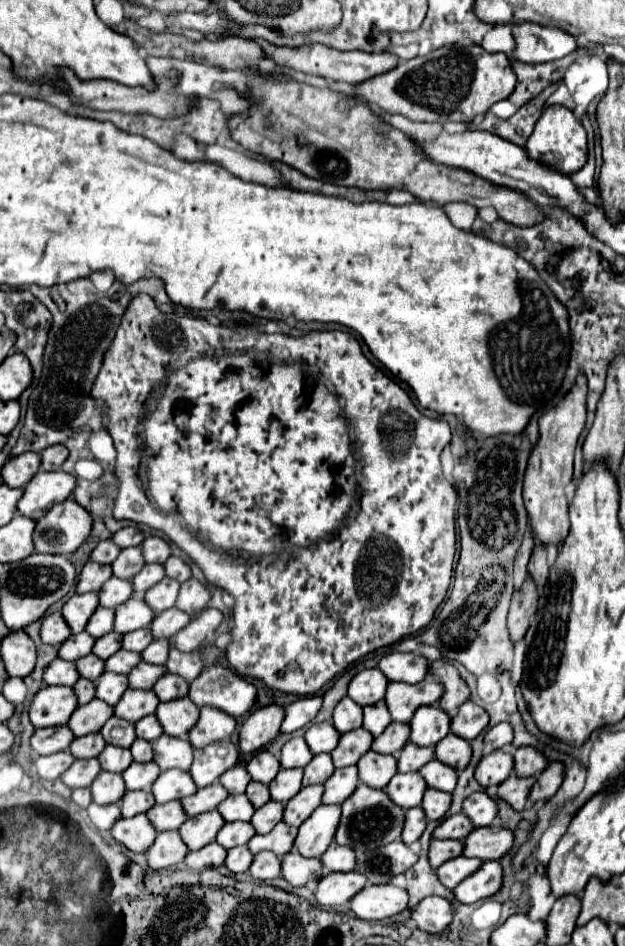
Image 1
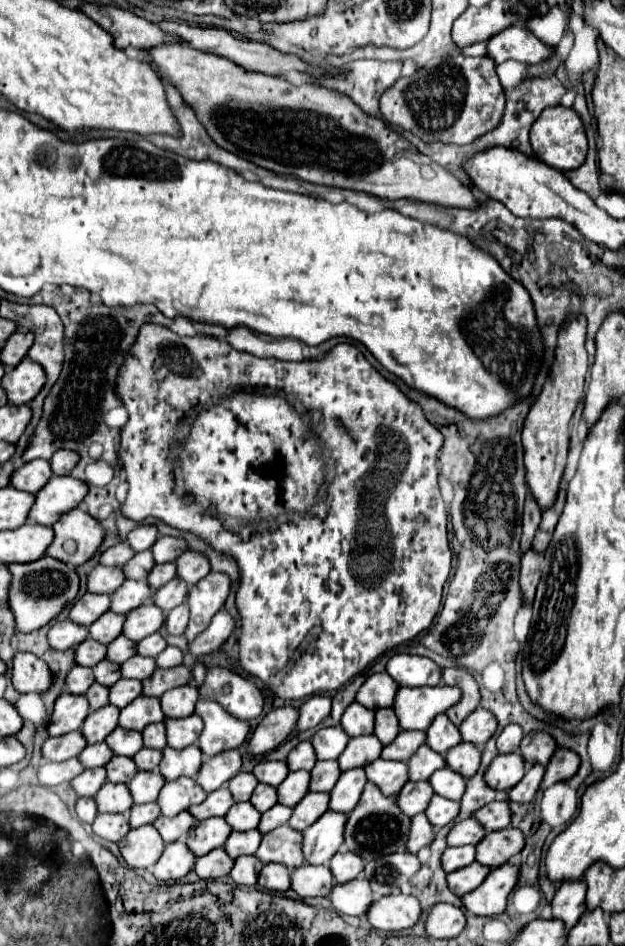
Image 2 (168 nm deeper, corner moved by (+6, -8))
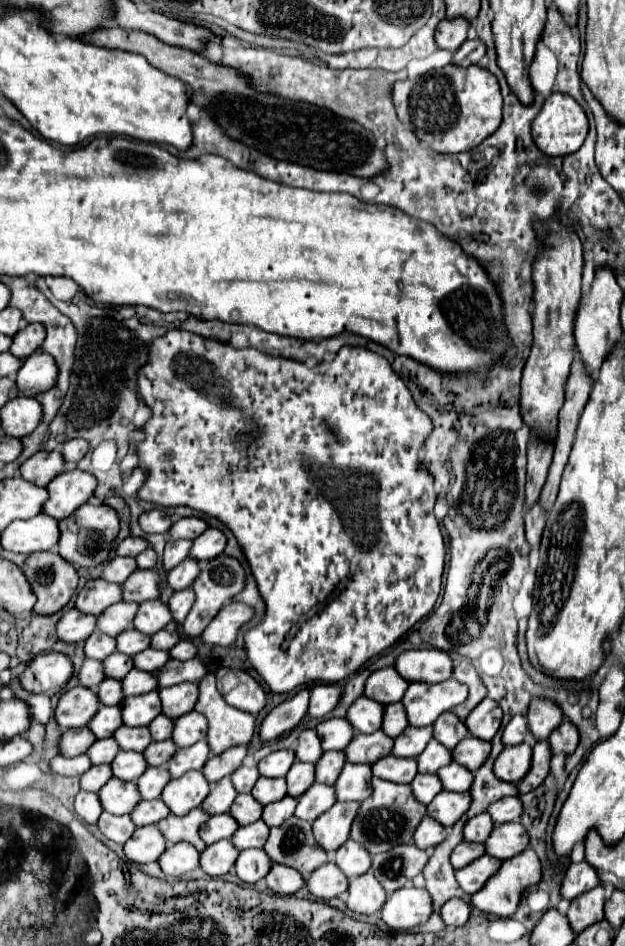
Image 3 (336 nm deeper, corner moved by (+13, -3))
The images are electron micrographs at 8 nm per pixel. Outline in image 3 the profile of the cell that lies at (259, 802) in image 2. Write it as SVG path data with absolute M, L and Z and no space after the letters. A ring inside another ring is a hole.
M260 776L256 786L252 788L252 796L262 804L270 804L270 802L278 802L286 796L286 780L284 778L264 778Z

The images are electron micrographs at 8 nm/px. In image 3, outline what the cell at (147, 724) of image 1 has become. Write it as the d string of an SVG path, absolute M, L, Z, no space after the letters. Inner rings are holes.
M158 714L148 724L148 730L152 734L152 740L168 740L172 736L172 726L174 726L174 722L170 718L166 718L164 714Z

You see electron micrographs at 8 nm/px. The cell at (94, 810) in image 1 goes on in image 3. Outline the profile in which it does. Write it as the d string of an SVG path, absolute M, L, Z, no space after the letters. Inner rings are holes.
M104 812L98 818L96 826L102 832L102 836L106 836L108 840L114 840L118 844L124 844L136 828L134 822L130 820L130 816L114 816L114 814L108 814L108 812Z

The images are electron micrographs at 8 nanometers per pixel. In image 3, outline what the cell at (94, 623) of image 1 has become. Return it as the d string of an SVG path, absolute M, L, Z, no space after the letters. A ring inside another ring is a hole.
M118 602L108 606L98 618L96 618L96 630L108 634L108 636L118 636L122 630L132 626L132 618L138 610L138 604L134 602Z

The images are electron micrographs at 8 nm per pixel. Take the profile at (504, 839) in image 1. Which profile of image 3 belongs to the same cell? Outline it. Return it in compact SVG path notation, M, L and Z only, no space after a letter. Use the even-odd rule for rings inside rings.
M520 822L494 826L492 834L488 836L488 842L484 842L486 854L492 858L500 858L500 860L520 854L526 846L528 846L528 834Z

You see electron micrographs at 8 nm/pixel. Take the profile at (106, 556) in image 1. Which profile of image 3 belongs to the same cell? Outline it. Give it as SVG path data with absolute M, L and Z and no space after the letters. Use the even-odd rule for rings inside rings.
M126 538L126 540L122 540L122 542L116 546L114 554L116 554L116 556L136 556L136 554L140 554L146 546L148 546L148 542L146 542L144 538Z

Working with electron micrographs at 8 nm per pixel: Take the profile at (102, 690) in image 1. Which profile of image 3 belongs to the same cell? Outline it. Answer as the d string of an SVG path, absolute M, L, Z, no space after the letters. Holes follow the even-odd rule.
M130 670L124 678L122 678L122 690L124 690L124 698L126 696L138 696L150 690L156 690L156 676L150 672L140 672L140 670Z

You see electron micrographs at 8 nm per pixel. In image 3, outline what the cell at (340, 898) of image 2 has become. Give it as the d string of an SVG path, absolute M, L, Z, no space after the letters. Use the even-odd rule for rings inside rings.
M370 874L352 878L346 892L346 906L356 914L376 914L386 902L386 892L380 882Z

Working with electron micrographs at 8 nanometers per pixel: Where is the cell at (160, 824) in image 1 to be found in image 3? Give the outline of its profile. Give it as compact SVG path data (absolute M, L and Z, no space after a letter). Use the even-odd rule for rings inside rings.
M200 808L196 810L190 810L188 816L168 816L168 818L162 818L156 826L158 830L164 834L164 838L168 842L190 842L194 844L200 852L206 848L206 844L200 840L198 836L198 826L204 824L210 816L206 812L202 812Z

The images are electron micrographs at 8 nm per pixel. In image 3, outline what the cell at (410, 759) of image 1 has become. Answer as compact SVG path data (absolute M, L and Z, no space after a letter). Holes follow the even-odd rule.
M432 738L424 748L424 752L416 756L416 762L418 762L420 774L436 774L438 768L452 762L452 752Z

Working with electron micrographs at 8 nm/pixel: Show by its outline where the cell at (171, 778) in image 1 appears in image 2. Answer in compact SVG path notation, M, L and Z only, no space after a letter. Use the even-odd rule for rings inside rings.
M179 777L175 781L167 781L157 803L165 817L175 817L181 811L187 811L191 805L199 805L207 799L207 793L201 785L191 777Z

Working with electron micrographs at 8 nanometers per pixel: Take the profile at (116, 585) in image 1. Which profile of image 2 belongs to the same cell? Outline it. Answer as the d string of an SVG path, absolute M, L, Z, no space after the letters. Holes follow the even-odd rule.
M127 581L123 583L123 587L119 587L119 591L113 593L111 611L129 613L137 609L141 603L145 603L147 599L151 599L153 593L155 591L149 587L147 581Z

